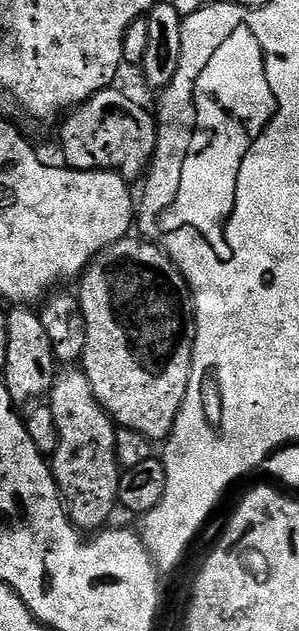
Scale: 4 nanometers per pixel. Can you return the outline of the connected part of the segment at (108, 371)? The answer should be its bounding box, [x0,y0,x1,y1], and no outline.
[76,235,192,443]

